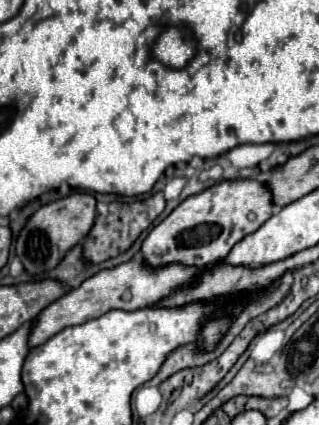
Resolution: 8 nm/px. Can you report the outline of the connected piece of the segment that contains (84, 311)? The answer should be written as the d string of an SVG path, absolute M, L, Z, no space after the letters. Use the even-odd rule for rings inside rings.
M136 254L130 262L124 262L116 268L110 268L110 270L100 270L98 274L84 280L78 288L70 290L68 294L64 294L62 298L58 298L50 306L46 306L34 320L34 326L32 326L30 336L28 336L28 346L36 348L36 346L44 344L48 338L52 338L54 334L58 334L60 330L64 330L66 326L84 324L92 318L106 314L108 310L114 310L114 308L140 310L140 308L152 306L154 302L168 296L178 286L192 284L196 280L198 272L200 272L200 268L190 268L190 266L182 266L182 264L154 270L142 262L140 254Z

